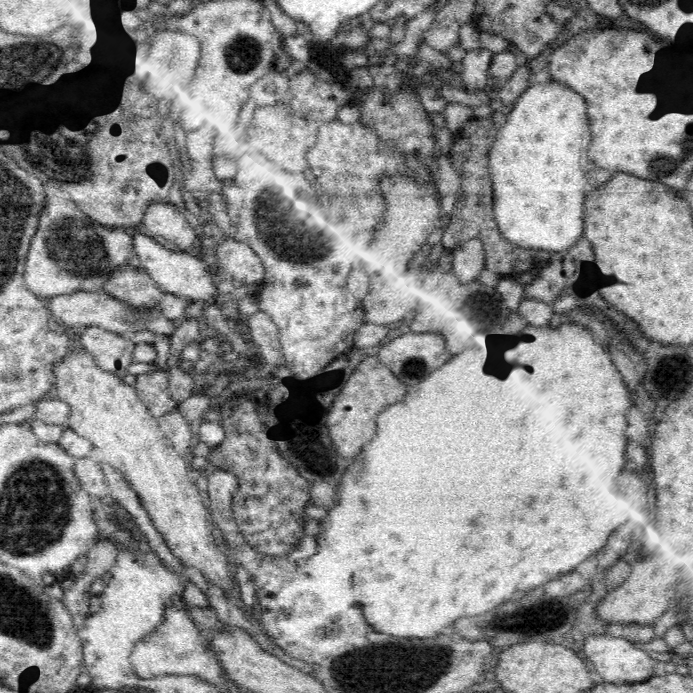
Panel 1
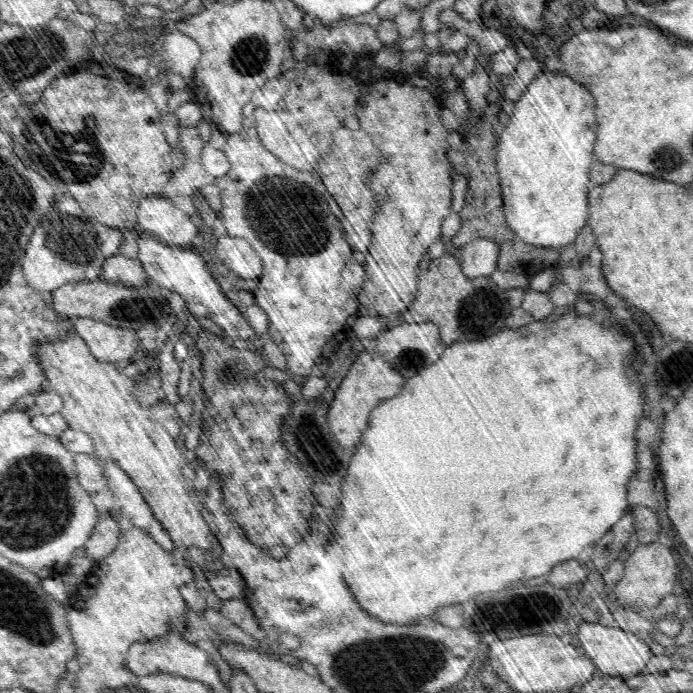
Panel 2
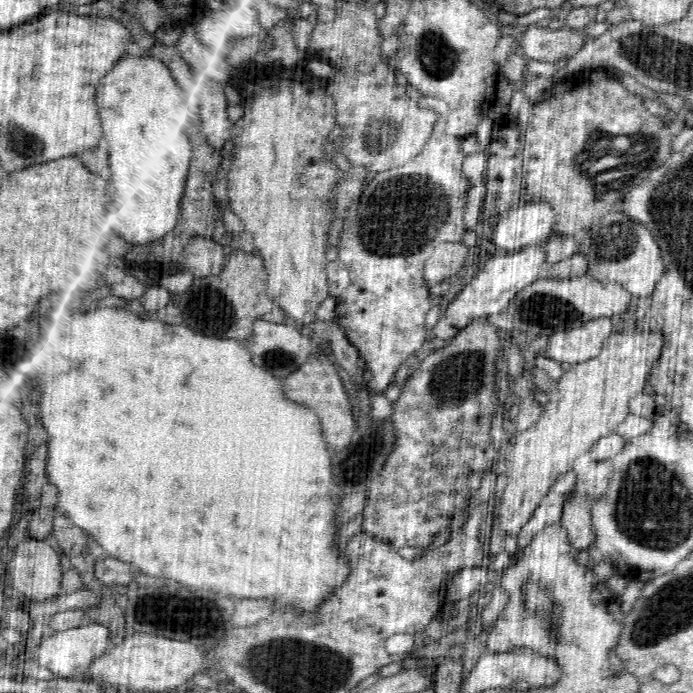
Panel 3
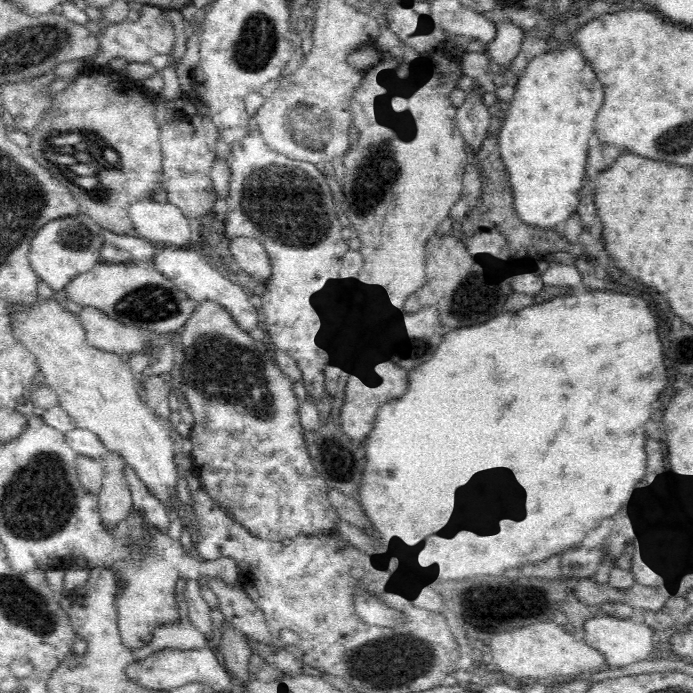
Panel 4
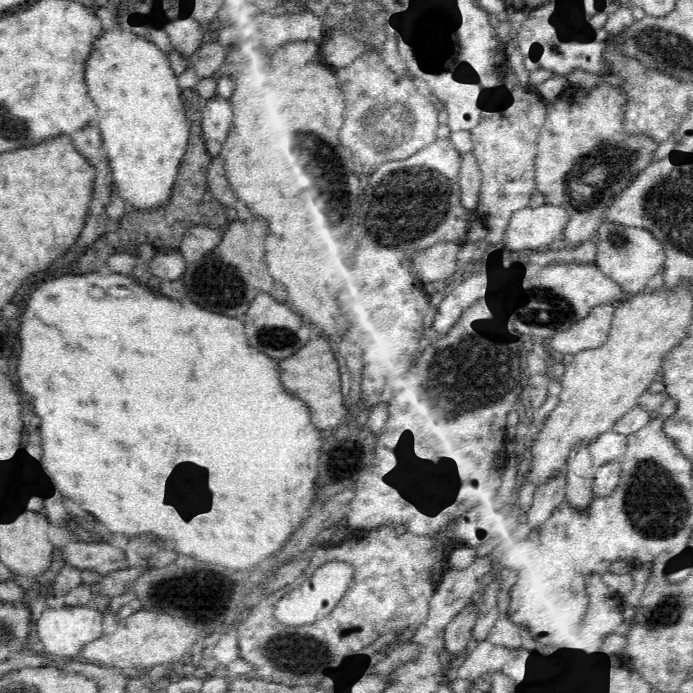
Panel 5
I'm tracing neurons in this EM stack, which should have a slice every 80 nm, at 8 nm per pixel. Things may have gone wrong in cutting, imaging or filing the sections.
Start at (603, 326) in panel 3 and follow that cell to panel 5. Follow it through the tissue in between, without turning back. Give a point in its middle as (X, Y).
(591, 332)

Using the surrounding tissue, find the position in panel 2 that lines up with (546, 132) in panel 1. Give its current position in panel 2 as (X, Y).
(550, 136)

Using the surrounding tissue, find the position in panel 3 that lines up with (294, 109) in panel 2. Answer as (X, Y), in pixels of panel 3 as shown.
(394, 114)

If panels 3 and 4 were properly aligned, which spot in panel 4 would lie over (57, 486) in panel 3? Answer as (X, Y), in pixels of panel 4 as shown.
(631, 481)

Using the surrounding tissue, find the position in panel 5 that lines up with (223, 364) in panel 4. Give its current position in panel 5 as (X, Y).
(472, 369)

